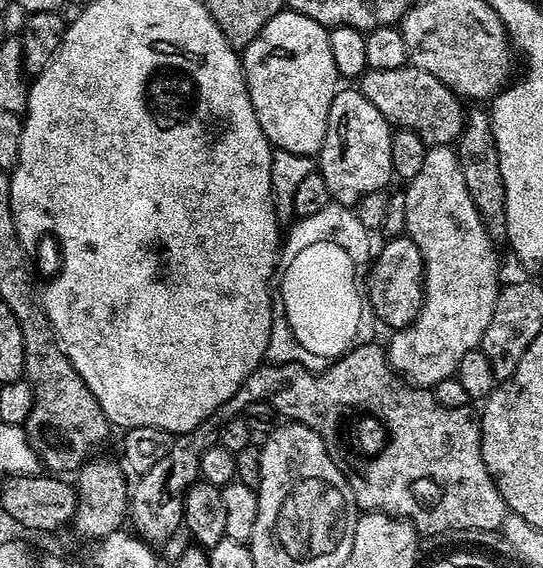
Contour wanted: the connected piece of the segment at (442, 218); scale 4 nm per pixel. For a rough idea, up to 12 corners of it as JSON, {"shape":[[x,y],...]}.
{"shape":[[452,146],[403,191],[424,303],[392,369],[431,388],[477,349],[500,295],[494,240]]}

